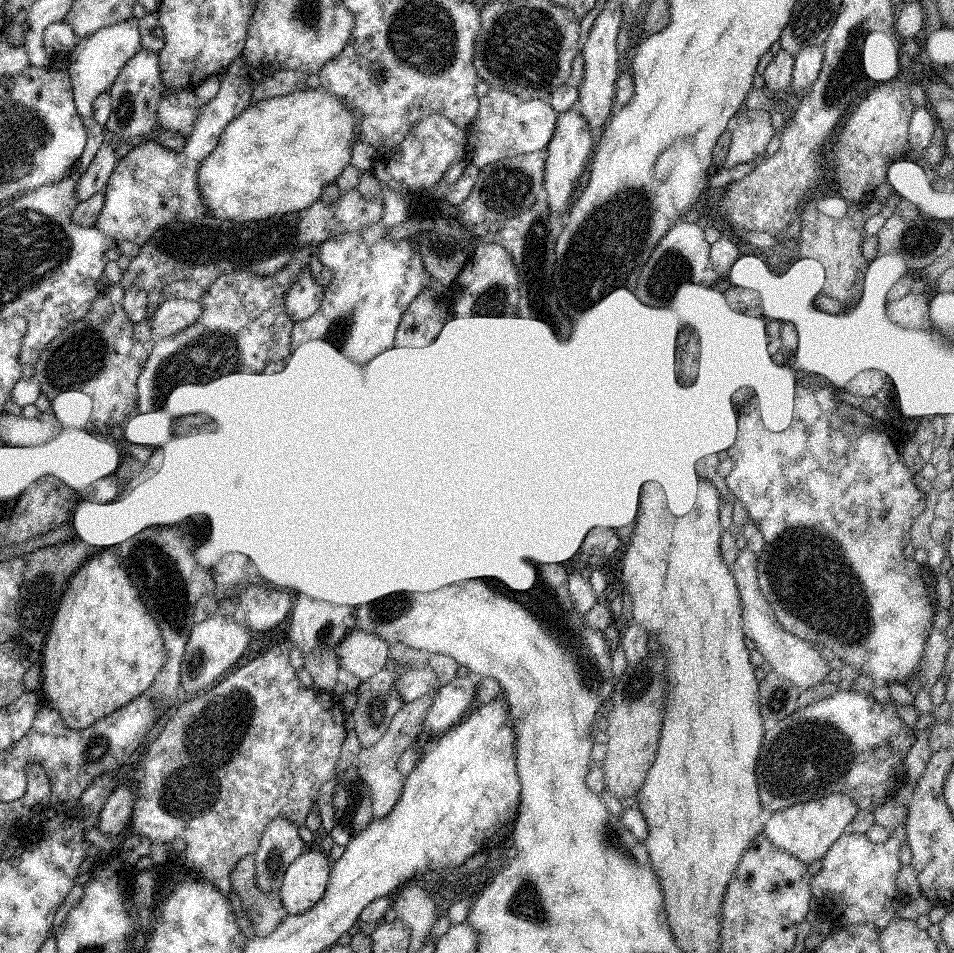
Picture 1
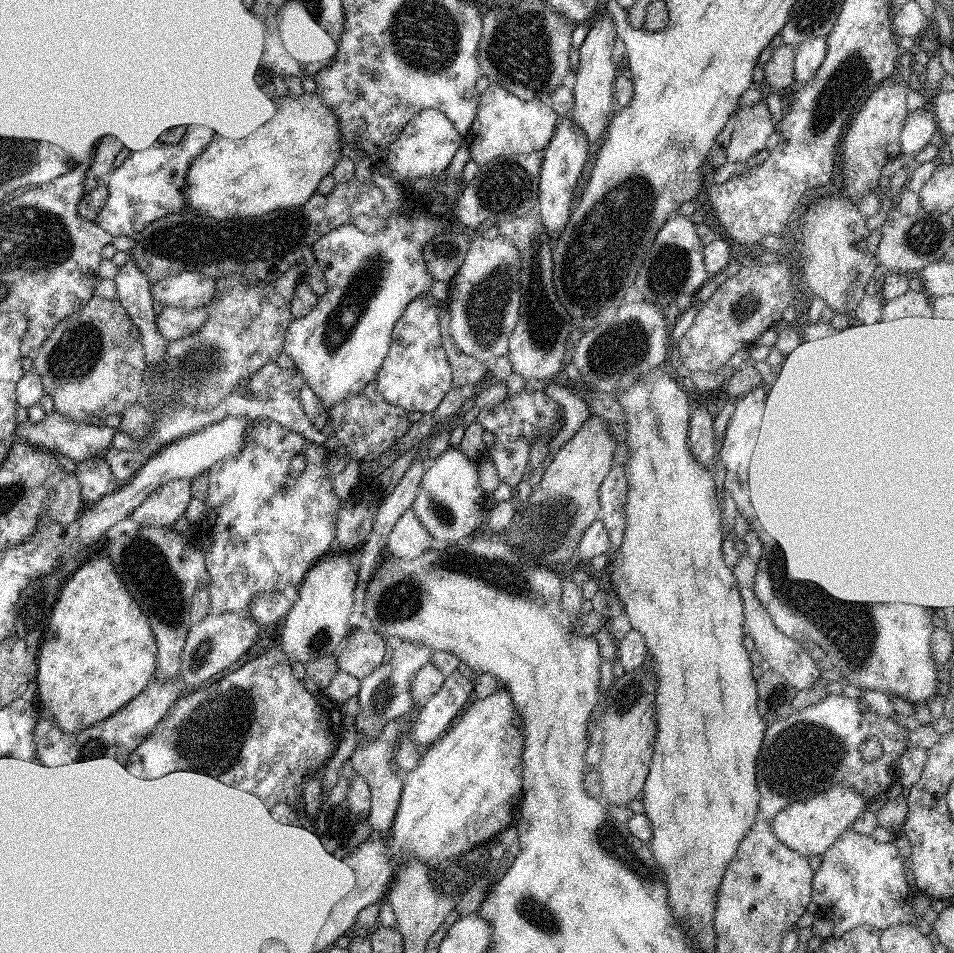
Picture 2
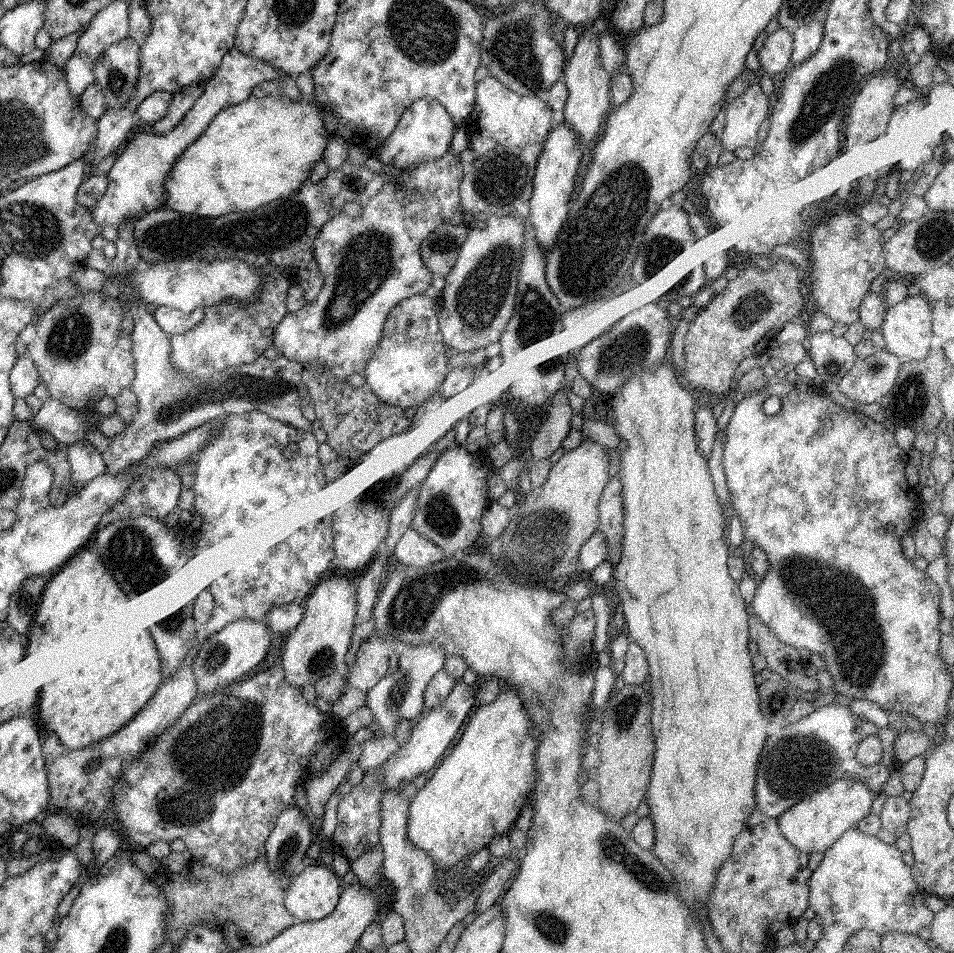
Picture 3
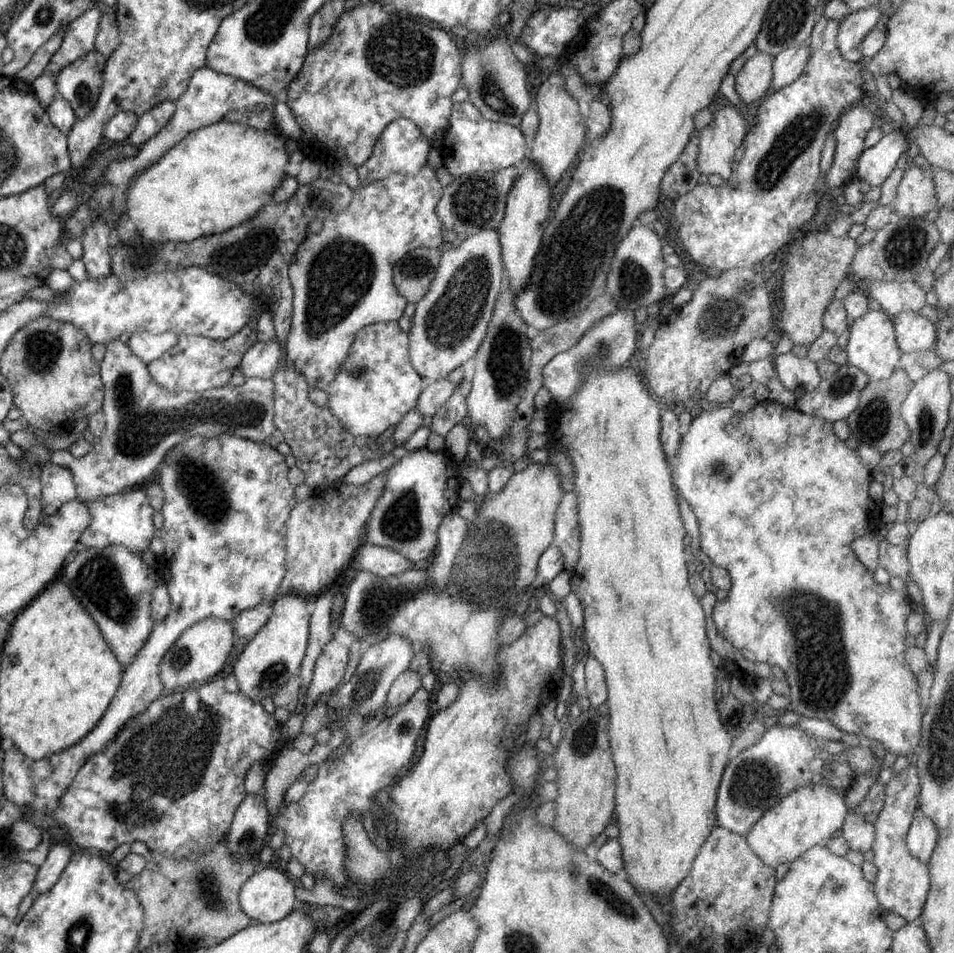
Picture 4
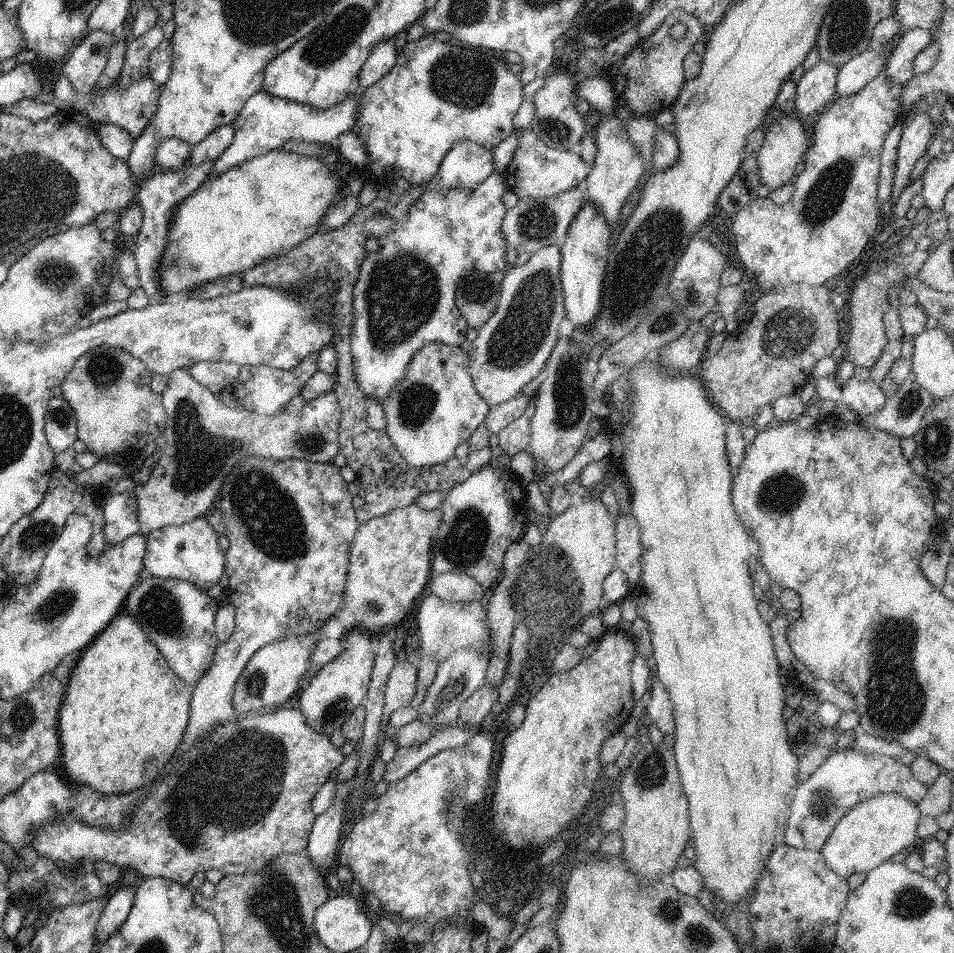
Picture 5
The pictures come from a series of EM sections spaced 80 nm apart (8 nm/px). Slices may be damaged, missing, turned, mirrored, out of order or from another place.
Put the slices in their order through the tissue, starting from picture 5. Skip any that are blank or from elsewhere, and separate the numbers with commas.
5, 4, 3, 2, 1

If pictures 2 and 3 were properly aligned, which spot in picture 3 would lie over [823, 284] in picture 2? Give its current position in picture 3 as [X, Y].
[827, 290]

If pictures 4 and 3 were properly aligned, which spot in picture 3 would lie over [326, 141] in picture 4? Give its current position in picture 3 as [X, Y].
[351, 117]

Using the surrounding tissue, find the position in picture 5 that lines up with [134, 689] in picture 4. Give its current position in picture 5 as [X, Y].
[205, 718]

